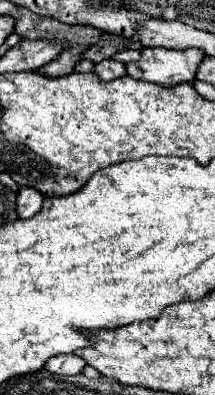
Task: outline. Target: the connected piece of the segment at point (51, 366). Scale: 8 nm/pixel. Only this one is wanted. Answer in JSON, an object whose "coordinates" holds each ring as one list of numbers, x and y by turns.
{"coordinates":[[59,354,55,358,49,358,45,364,45,370,57,376,75,376,81,374,85,362,75,354]]}

